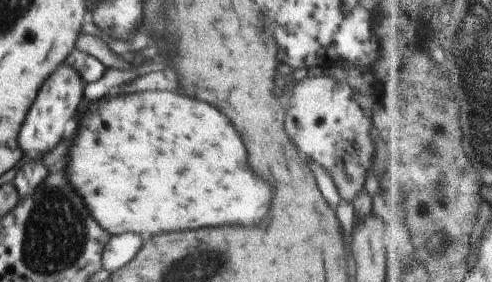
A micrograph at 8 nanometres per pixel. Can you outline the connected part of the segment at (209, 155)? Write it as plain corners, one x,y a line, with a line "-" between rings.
137,92
109,98
95,106
91,103
76,119
77,130
70,140
66,158
69,182
83,198
91,218
109,234
159,234
211,226
257,226
267,216
271,186
251,170
237,130
227,116
211,104
177,92

